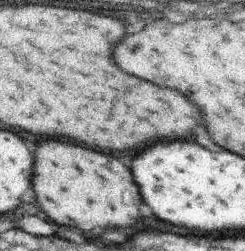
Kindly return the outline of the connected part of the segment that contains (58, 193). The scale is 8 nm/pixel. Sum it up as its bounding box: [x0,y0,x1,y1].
[32,140,144,232]

